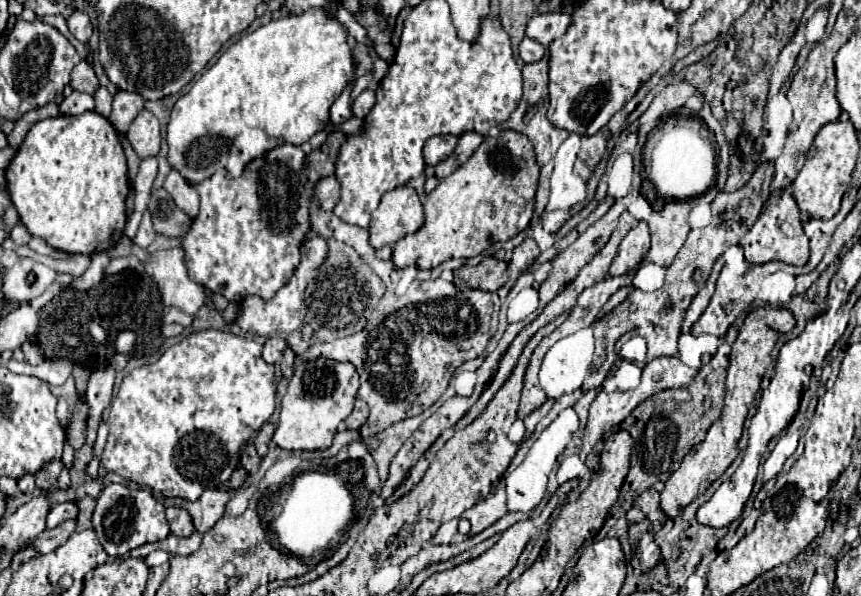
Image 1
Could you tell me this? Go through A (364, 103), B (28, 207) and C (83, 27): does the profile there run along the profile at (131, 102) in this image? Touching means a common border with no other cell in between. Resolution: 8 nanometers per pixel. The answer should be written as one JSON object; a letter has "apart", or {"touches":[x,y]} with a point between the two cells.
{"A":"apart","B":{"touches":[113,126]},"C":"apart"}

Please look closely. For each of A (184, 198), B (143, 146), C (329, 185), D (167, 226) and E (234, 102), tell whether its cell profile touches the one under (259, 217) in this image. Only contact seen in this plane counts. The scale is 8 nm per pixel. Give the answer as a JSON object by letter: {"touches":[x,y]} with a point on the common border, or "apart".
{"A":{"touches":[199,202]},"B":"apart","C":{"touches":[310,194]},"D":{"touches":[189,228]},"E":{"touches":[248,163]}}

